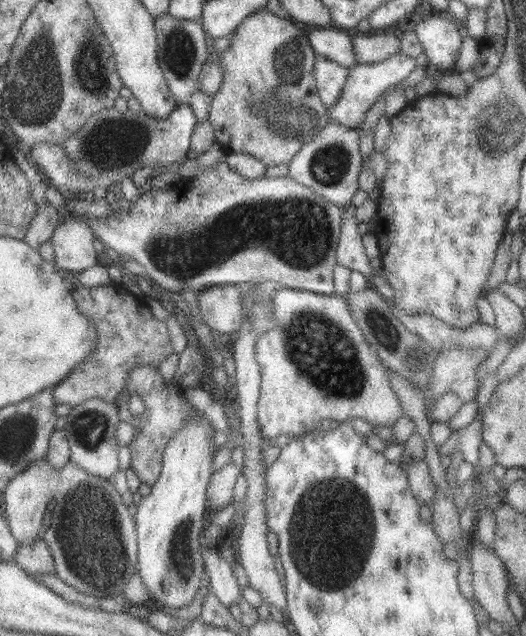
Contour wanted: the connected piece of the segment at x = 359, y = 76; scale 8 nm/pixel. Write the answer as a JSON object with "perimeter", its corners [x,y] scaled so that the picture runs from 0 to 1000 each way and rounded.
{"perimeter":[[[760,79],[755,83],[713,99],[675,101],[660,107],[662,119],[648,142],[644,156],[633,164],[622,178],[627,189],[637,190],[644,198],[652,197],[662,203],[679,203],[694,186],[694,176],[717,159],[741,137],[755,134],[770,119],[787,108],[787,93],[770,88]]]}

